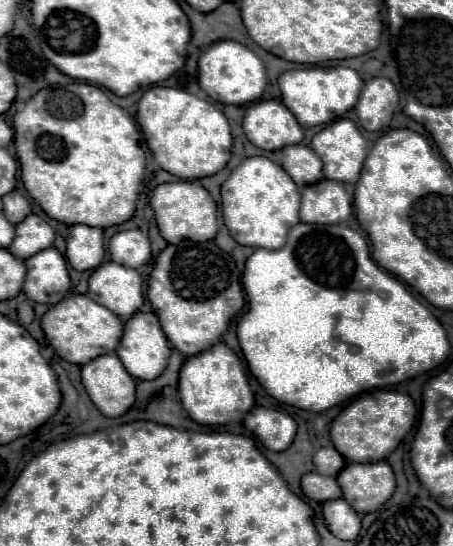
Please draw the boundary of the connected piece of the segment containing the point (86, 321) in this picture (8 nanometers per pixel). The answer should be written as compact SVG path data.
M71 295L53 305L41 317L41 329L61 359L85 365L99 355L115 351L117 341L121 339L123 333L123 321L115 313L109 313L109 309L105 309L103 305L97 305L91 297Z

